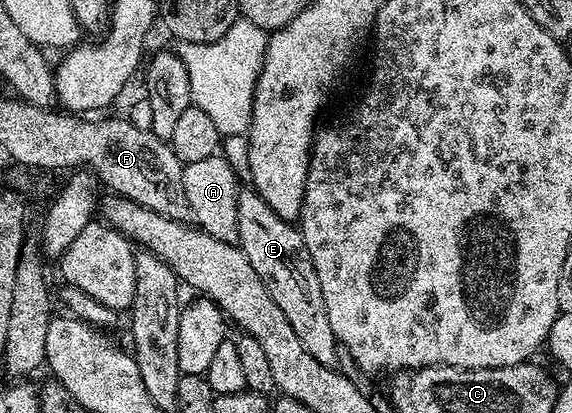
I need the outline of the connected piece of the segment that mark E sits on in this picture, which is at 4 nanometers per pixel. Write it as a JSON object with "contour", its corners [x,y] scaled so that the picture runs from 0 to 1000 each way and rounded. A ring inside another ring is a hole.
{"contour":[[[432,453],[418,460],[414,477],[414,591],[427,608],[434,632],[441,639],[441,656],[455,666],[462,695],[469,695],[469,714],[483,731],[483,743],[497,753],[497,772],[510,782],[510,801],[517,801],[517,821],[531,838],[531,850],[545,860],[566,889],[591,893],[591,855],[594,838],[587,811],[580,801],[580,782],[573,782],[573,743],[566,743],[566,705],[559,705],[559,676],[552,676],[552,646],[545,646],[545,617],[538,617],[538,598],[528,576],[526,552],[519,542],[498,535],[462,482],[449,460]]]}

